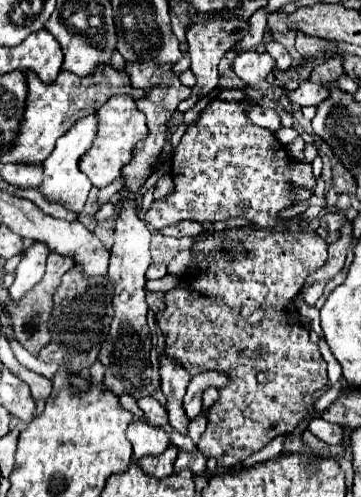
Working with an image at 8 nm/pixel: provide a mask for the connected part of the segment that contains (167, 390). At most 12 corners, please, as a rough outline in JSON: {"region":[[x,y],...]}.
{"region":[[161,355],[161,391],[169,425],[187,435],[183,395],[189,373]]}

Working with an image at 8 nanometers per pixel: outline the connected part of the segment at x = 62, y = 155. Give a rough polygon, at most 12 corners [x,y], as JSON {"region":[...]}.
{"region":[[97,117],[79,119],[43,161],[37,191],[81,213],[91,181],[79,157],[91,147]]}

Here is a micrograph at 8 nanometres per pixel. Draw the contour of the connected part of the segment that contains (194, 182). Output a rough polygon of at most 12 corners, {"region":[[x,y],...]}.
{"region":[[213,97],[145,223],[279,227],[309,163]]}

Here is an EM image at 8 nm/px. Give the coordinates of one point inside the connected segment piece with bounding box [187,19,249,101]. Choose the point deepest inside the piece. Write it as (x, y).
(208, 41)

